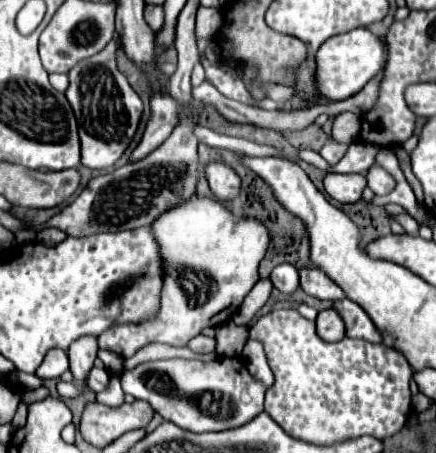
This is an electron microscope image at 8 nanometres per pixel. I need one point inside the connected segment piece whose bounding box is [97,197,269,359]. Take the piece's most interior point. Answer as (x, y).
(211, 256)

